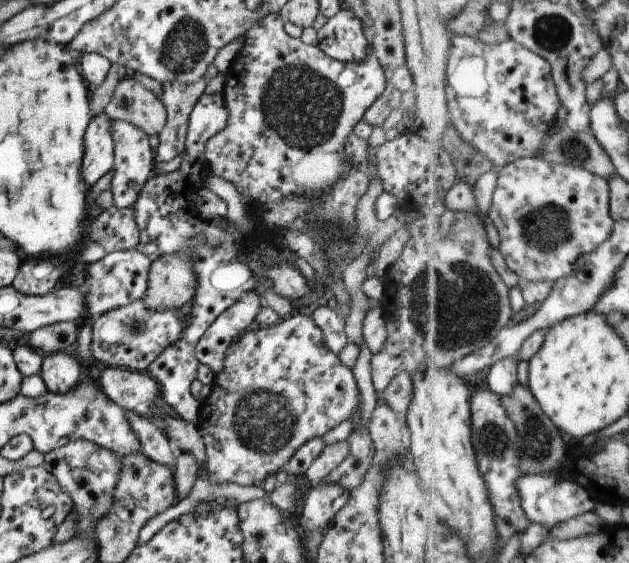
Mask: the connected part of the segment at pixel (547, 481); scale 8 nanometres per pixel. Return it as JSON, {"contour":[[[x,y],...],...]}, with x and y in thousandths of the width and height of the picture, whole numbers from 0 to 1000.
{"contour":[[[852,844],[835,845],[822,856],[825,881],[830,881],[830,897],[838,920],[844,929],[866,931],[870,938],[882,938],[892,927],[901,927],[914,917],[948,906],[951,897],[946,883],[916,856],[881,849],[878,845]]]}

